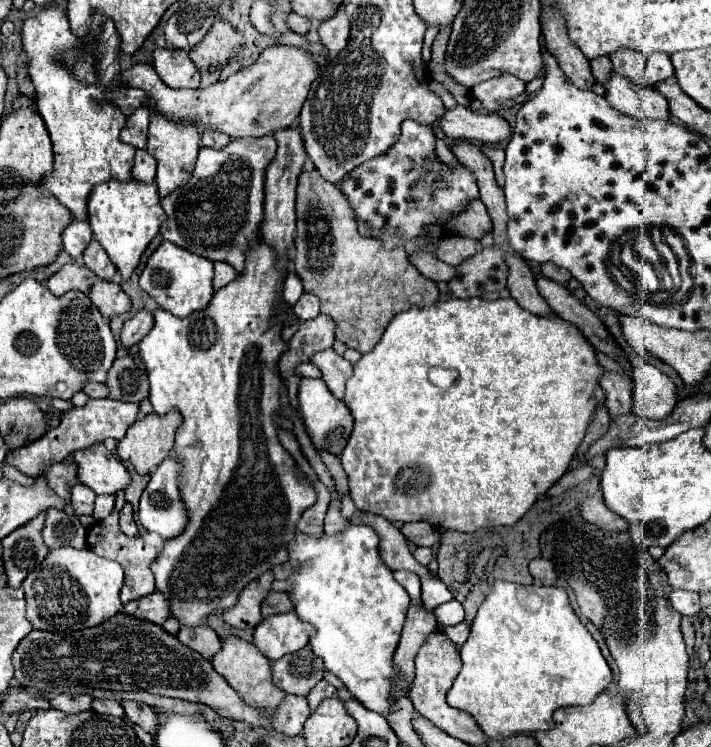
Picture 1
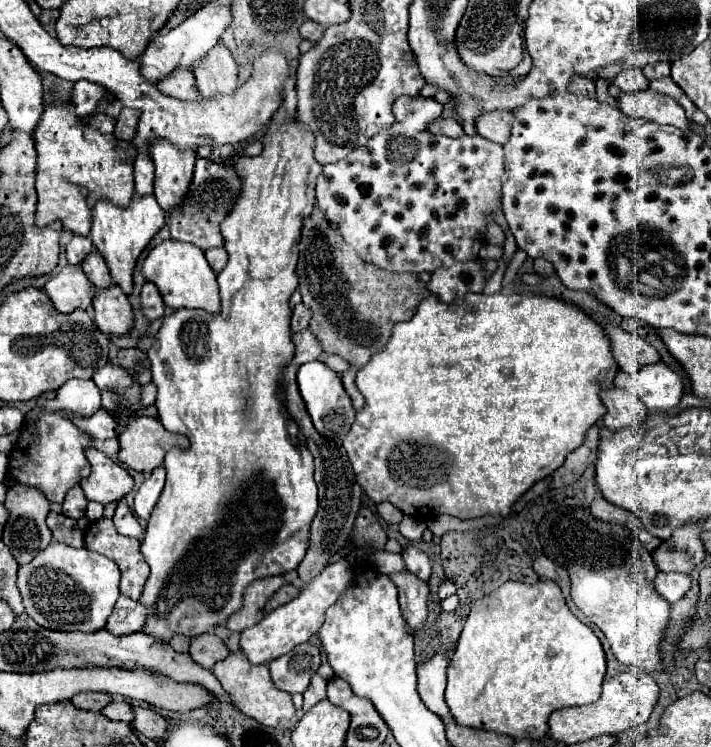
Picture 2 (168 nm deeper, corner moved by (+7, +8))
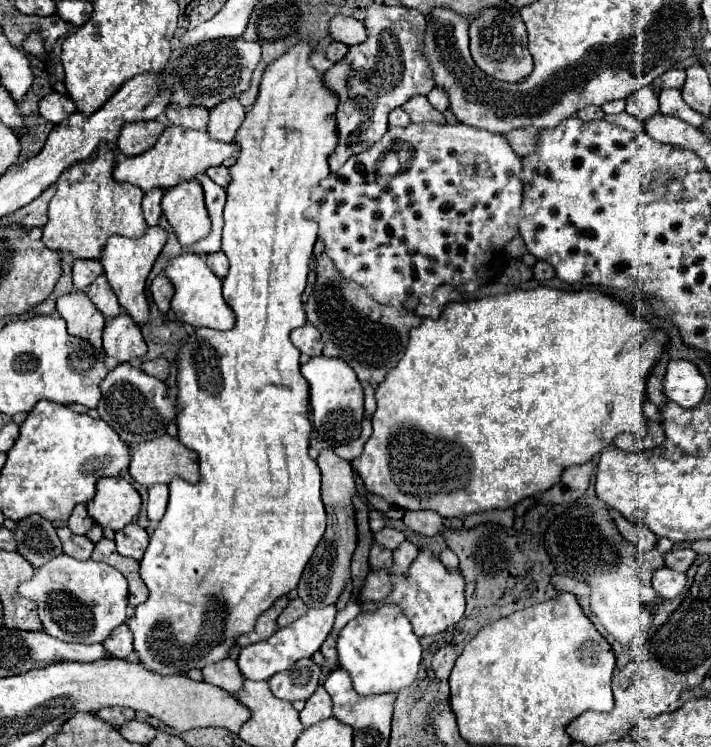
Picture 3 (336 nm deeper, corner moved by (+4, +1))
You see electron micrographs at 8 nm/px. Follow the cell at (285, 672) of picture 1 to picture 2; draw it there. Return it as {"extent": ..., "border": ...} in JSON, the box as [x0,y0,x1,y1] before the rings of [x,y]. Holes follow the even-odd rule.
{"extent":[269,642,321,694],"border":[[[305,642],[293,648],[293,652],[273,660],[269,664],[269,670],[279,690],[295,694],[295,692],[305,692],[311,676],[317,672],[319,666],[321,666],[319,648],[311,642]]]}

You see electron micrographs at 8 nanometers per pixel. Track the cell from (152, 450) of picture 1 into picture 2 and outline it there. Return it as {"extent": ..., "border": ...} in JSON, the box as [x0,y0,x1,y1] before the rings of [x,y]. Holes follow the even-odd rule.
{"extent":[119,416,189,474],"border":[[[149,416],[129,422],[119,434],[119,444],[119,462],[141,474],[151,474],[159,468],[163,464],[163,456],[171,448],[189,448],[189,440],[185,436],[167,432],[157,418]]]}

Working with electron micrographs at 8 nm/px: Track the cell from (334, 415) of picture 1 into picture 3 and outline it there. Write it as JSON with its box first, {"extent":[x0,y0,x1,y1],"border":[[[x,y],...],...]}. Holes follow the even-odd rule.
{"extent":[302,357,364,447],"border":[[[314,357],[302,365],[302,375],[310,385],[310,405],[314,413],[314,427],[328,447],[340,447],[360,437],[360,421],[364,415],[362,385],[354,371],[340,359]]]}

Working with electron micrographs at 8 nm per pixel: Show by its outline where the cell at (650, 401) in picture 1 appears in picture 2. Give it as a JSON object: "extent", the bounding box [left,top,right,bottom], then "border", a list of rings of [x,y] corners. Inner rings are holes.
{"extent":[629,364,683,410],"border":[[[651,364],[629,378],[631,392],[635,392],[649,410],[673,410],[683,396],[683,378],[669,366]]]}

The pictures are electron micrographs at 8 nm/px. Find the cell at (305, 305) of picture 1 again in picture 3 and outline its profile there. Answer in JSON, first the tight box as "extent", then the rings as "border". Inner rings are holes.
{"extent":[290,323,322,355],"border":[[[310,323],[294,329],[290,333],[290,341],[306,355],[320,355],[322,353],[322,339],[316,327],[312,327]]]}

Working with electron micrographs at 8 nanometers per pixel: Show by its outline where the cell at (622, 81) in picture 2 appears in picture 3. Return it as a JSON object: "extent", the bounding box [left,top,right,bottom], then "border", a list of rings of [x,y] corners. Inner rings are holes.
{"extent":[626,85,658,123],"border":[[[650,85],[640,87],[640,91],[632,91],[632,95],[628,95],[628,99],[626,99],[626,111],[630,115],[634,115],[638,121],[644,123],[654,113],[658,113],[658,95],[656,95],[656,91]]]}

